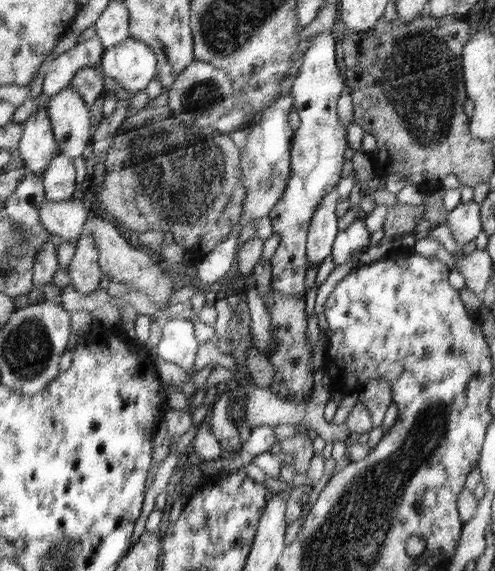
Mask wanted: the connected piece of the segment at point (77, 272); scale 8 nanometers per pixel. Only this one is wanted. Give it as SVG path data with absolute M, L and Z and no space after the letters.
M90 234L75 243L74 257L67 272L71 281L69 284L80 294L90 295L99 289L103 273L98 258L98 246Z

